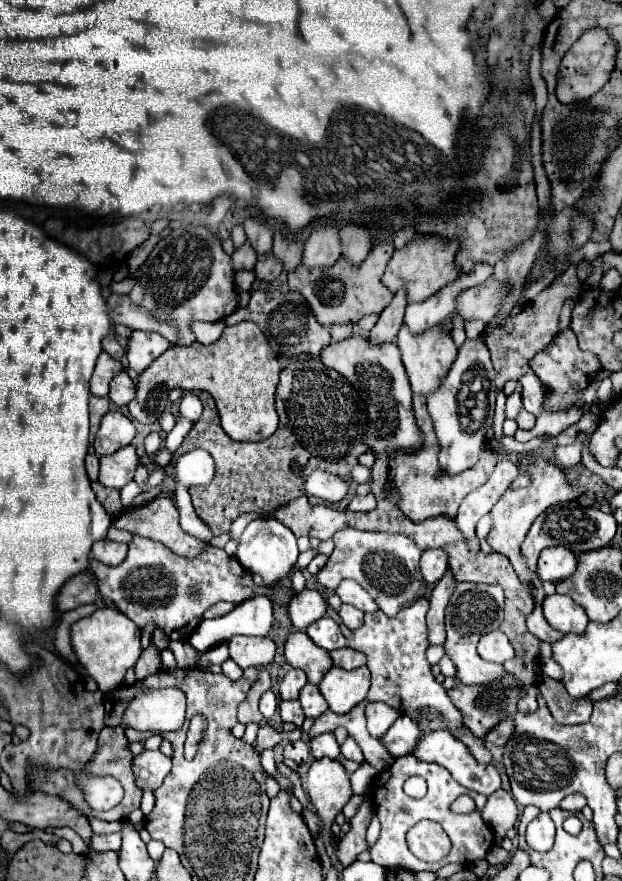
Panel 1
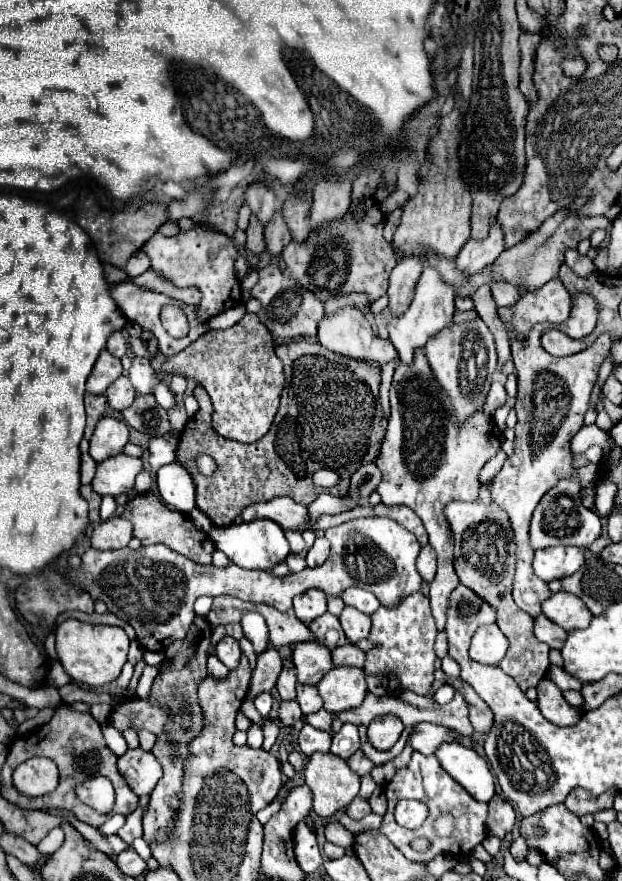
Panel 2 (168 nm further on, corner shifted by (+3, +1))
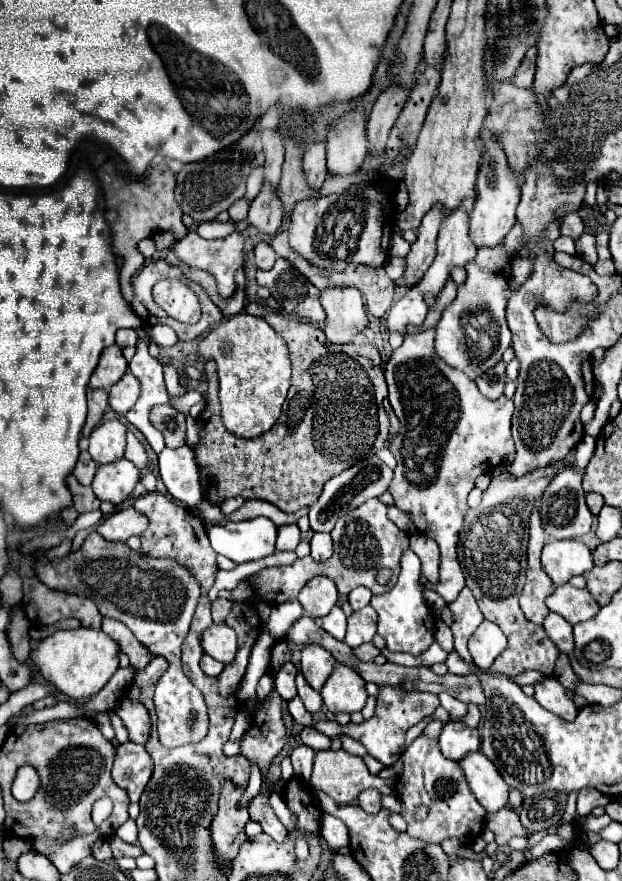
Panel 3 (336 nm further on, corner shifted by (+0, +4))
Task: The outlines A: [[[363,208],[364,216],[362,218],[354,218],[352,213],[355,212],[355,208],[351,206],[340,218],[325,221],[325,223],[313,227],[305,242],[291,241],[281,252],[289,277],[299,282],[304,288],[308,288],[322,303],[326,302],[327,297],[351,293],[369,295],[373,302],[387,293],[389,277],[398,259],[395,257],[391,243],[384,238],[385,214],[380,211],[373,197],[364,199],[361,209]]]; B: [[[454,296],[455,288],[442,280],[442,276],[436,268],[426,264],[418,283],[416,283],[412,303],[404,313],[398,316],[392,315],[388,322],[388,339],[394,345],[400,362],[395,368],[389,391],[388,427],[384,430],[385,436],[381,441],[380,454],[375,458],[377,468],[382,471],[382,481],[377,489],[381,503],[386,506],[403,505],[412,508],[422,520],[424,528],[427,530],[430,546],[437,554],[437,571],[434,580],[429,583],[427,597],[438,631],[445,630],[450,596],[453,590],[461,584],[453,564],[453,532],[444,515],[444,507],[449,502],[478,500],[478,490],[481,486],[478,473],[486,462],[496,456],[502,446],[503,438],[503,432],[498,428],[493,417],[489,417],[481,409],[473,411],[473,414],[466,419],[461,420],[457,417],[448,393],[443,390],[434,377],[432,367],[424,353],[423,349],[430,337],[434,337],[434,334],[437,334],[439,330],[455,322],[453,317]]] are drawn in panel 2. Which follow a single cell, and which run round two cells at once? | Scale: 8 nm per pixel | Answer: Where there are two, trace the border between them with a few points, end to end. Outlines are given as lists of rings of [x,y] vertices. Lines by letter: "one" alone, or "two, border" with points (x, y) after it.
A: one
B: two, border (422, 349), (418, 348), (413, 353), (409, 363), (400, 361)

